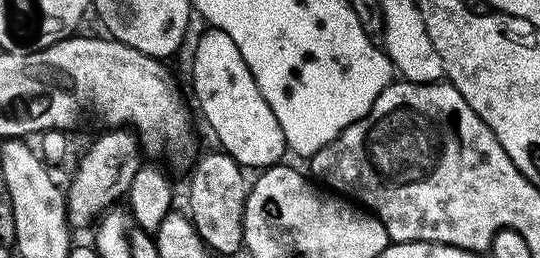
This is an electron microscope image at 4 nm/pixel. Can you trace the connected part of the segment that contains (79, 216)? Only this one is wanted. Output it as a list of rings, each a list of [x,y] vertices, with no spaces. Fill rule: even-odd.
[[[110,127],[95,139],[78,163],[66,194],[66,219],[75,230],[89,230],[107,209],[117,206],[127,196],[140,166],[140,141],[129,128]],[[120,200],[120,201],[118,201]],[[90,225],[90,226],[89,226]]]

